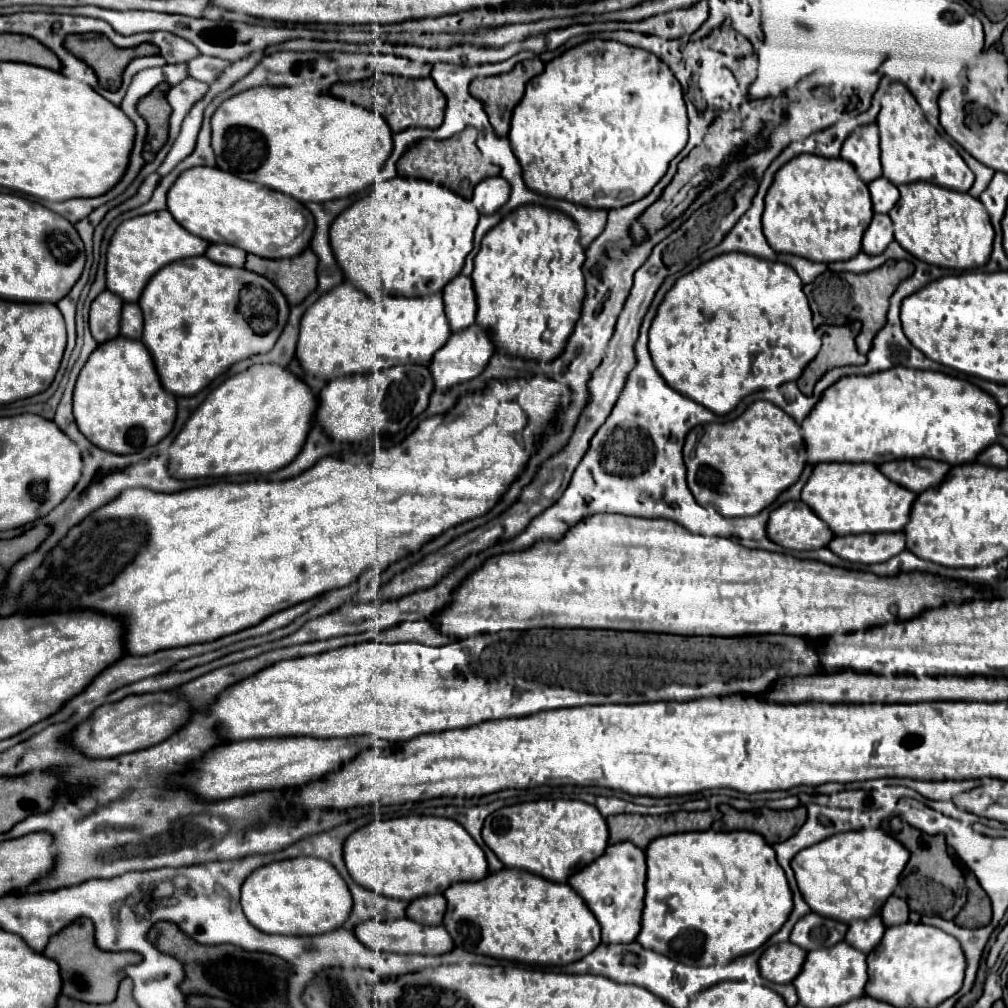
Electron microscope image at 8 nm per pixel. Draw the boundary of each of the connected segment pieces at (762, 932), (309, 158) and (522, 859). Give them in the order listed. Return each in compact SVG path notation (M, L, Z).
M692 831L660 837L646 847L648 881L646 905L642 913L642 933L638 943L646 949L666 953L684 965L726 965L736 957L748 955L762 947L774 933L782 929L792 913L792 891L784 869L778 865L774 849L762 835L752 831Z
M250 89L246 93L238 93L236 97L226 99L216 109L216 113L212 117L212 149L216 155L216 165L222 171L228 171L228 173L232 173L240 179L246 179L246 181L254 181L254 183L258 181L260 185L266 185L268 189L274 189L280 193L286 193L300 203L326 203L326 201L344 199L354 193L366 191L368 187L372 187L376 183L376 177L378 177L382 165L386 163L386 159L392 153L392 133L390 133L390 127L386 125L384 117L378 117L378 113L370 113L368 109L340 101L332 95L310 95L310 93L302 93L298 89Z
M542 799L494 811L486 819L482 837L504 867L526 869L548 881L568 881L568 877L604 853L608 847L608 825L598 809L584 801Z

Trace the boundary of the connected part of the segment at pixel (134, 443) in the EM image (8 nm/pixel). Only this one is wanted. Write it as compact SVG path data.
M118 337L98 345L82 367L74 387L74 419L80 433L100 449L130 455L156 445L172 431L176 419L176 397L162 389L148 349L140 341L126 341L124 337Z

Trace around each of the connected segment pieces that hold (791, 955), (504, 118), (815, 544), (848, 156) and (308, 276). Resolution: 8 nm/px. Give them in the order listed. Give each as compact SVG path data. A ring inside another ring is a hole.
M778 943L768 947L758 965L760 975L772 983L792 983L798 973L802 971L802 965L806 961L806 951L792 943Z
M534 57L516 65L514 71L496 77L478 77L470 83L470 95L480 99L484 111L498 137L506 137L510 131L512 109L524 95L526 83L544 71L544 63Z
M786 501L776 507L766 523L766 535L790 551L822 549L826 541L834 537L830 529L826 529L826 523L806 509L802 501Z
M876 123L856 127L850 137L844 141L840 157L854 163L858 175L864 183L870 183L882 177L880 165L880 137Z
M306 249L298 257L278 261L248 255L244 267L252 273L266 275L288 297L290 305L298 305L316 289L316 263L316 255Z

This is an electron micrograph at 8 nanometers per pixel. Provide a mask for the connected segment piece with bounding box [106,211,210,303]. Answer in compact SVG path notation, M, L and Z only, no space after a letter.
M168 211L148 213L148 215L128 219L116 229L116 233L110 241L108 253L106 253L108 291L118 295L126 303L136 303L140 299L142 289L146 287L146 283L158 269L162 269L178 259L204 255L208 245L210 243L206 243L204 239L182 229Z

